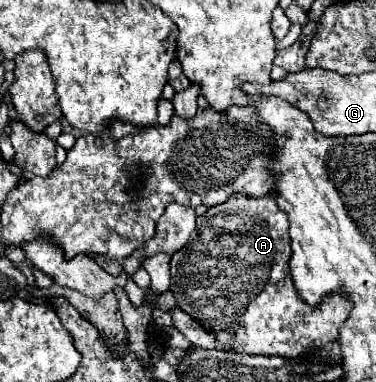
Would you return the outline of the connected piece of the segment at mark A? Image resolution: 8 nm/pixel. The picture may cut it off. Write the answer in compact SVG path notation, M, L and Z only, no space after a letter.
M238 194L210 208L184 248L172 256L170 290L178 308L232 352L298 358L306 350L334 342L352 304L346 298L328 298L320 310L304 306L296 294L288 262L288 218L276 206L276 196L246 198Z

